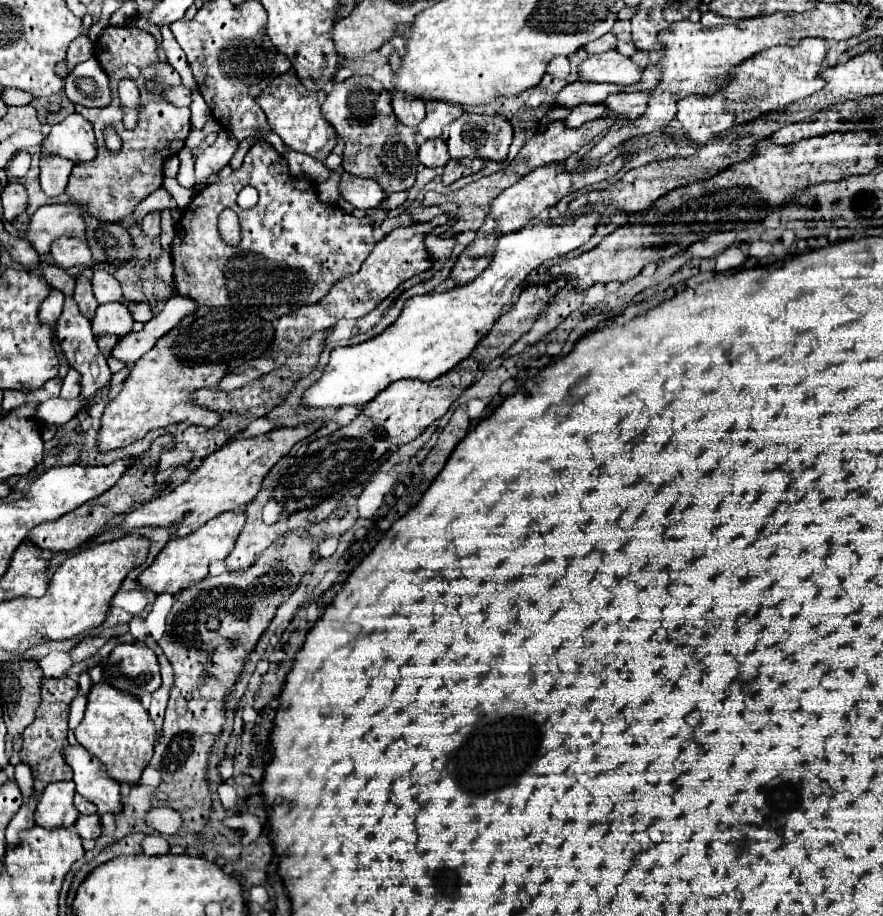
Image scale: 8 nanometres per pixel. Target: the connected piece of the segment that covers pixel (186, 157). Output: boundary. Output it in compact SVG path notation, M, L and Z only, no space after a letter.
M184 146L178 153L180 160L179 172L177 175L178 183L184 188L193 188L195 185L194 158L188 146Z

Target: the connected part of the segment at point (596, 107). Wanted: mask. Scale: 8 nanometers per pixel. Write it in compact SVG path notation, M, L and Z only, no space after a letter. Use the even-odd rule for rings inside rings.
M579 104L569 112L569 116L563 122L565 122L565 126L573 128L573 126L581 126L583 122L601 118L601 116L605 116L605 106L603 104Z

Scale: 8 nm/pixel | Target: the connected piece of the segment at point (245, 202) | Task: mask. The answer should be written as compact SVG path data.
M246 186L239 192L237 204L243 209L250 209L257 204L258 199L258 191L252 186Z

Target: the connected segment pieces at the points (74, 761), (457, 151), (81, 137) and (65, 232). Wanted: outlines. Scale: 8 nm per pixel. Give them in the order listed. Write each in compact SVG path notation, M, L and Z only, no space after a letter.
M67 746L65 760L73 768L77 792L97 806L97 814L119 814L123 810L119 782L107 778L103 766L83 746Z
M463 114L453 124L445 126L443 140L449 148L451 158L483 158L483 160L505 160L511 146L513 128L503 116L479 116Z
M69 114L63 122L55 124L43 144L43 152L41 156L63 156L63 158L69 158L73 162L87 162L87 160L93 160L97 154L97 148L95 148L95 136L93 136L93 126L91 122L87 122L83 116L79 114Z
M49 204L41 206L29 218L27 240L37 254L47 254L49 246L59 236L85 238L85 222L81 208L73 204Z

